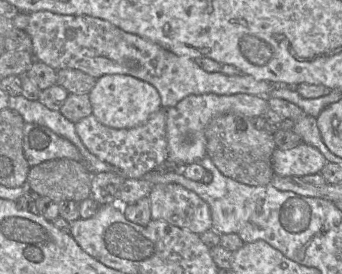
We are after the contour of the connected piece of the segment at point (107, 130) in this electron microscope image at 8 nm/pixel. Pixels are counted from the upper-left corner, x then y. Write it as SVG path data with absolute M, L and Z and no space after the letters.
M161 108L142 125L115 129L101 124L93 114L75 123L75 130L88 151L112 166L124 179L141 179L167 160L166 111Z

